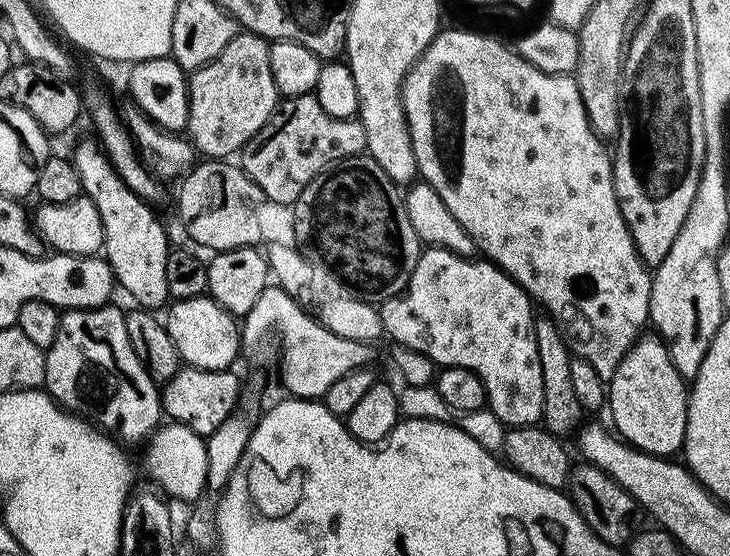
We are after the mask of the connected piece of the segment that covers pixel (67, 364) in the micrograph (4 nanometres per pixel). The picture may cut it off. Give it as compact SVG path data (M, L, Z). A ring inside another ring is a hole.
M109 302L100 308L70 308L60 312L54 342L44 353L43 387L61 408L81 418L100 416L99 427L114 434L117 441L125 445L143 445L162 424L160 388L152 381L150 374L146 374L142 362L138 362L138 354L134 354L134 346L130 346L130 334L126 334L124 321L125 309L115 308L114 305L115 303Z

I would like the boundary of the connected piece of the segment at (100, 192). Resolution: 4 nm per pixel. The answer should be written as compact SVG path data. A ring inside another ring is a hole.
M95 139L78 141L76 149L70 152L70 159L74 170L78 170L83 195L88 196L94 206L98 206L104 235L102 252L112 268L115 283L119 287L121 284L136 299L135 303L139 307L163 309L170 300L166 290L166 258L170 245L165 221L156 217L152 209L155 207L149 201L138 198L138 194L134 194L134 190L122 182L118 170L114 170Z

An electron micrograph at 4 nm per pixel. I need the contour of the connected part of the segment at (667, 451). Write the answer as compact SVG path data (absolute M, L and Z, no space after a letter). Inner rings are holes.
M644 334L618 362L614 378L606 381L606 412L612 415L611 427L625 444L652 456L672 458L684 447L688 394L664 341L655 334Z

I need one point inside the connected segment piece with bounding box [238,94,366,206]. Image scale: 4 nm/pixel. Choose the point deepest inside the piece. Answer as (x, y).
(299, 141)

